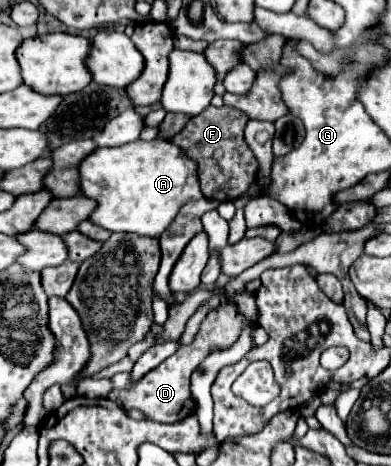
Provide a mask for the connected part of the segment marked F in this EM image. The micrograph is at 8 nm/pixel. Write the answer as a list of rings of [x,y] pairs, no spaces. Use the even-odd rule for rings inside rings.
[[[208,107],[202,115],[190,119],[186,127],[174,135],[176,143],[192,161],[198,165],[198,179],[206,199],[214,201],[234,201],[250,191],[258,175],[258,159],[244,141],[244,127],[248,117],[244,111],[234,107]]]

